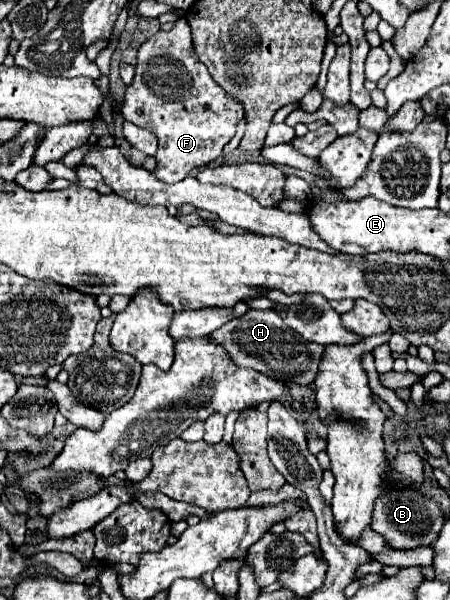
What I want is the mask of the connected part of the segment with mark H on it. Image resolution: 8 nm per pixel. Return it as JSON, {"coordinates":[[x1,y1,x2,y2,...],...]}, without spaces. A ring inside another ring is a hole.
{"coordinates":[[248,309,246,315,236,317,216,329,210,335,218,345,222,345,232,361,240,367,252,367,276,381,282,383,298,383,298,385,310,385,314,383,318,375,318,365,324,355,324,347,318,343,310,343,304,337,296,335,282,317,268,309,268,311,256,311]]}

